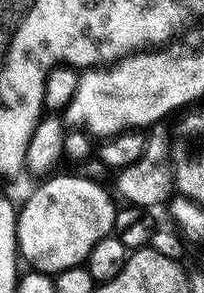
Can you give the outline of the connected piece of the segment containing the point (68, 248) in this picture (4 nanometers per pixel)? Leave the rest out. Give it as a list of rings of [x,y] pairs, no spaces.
[[[55,175],[37,182],[40,184],[33,189],[24,208],[19,208],[16,217],[19,258],[23,262],[25,259],[29,268],[45,273],[81,266],[90,249],[113,234],[118,210],[117,204],[112,204],[113,196],[108,196],[92,180],[83,179],[80,175]]]

